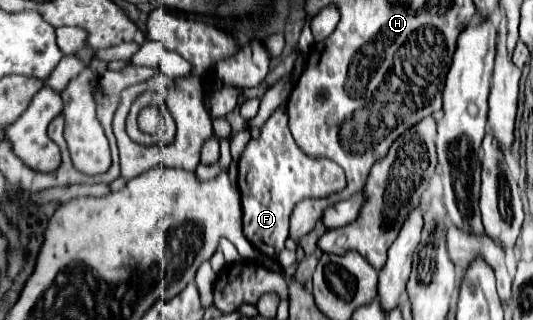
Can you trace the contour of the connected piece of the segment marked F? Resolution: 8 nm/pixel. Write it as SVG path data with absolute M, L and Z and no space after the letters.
M278 107L270 115L270 119L260 127L260 137L250 139L250 143L246 145L244 157L240 157L238 163L238 187L242 193L242 209L244 209L244 237L258 251L274 259L284 249L284 241L288 239L288 217L294 205L306 197L328 197L332 193L338 193L346 187L346 179L344 179L344 171L334 161L306 159L306 155L298 151L298 145L294 143L294 139L290 139L286 107Z

